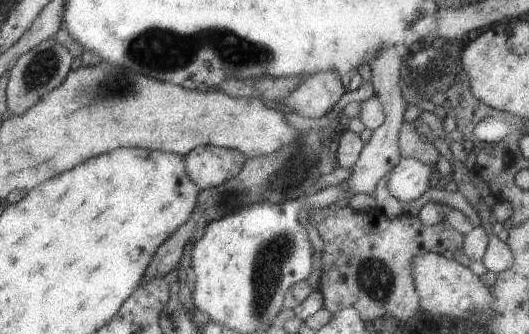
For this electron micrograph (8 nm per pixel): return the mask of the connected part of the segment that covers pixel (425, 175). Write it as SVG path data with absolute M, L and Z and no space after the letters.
M401 158L389 172L387 188L389 195L403 204L417 199L430 187L432 167L425 162Z

